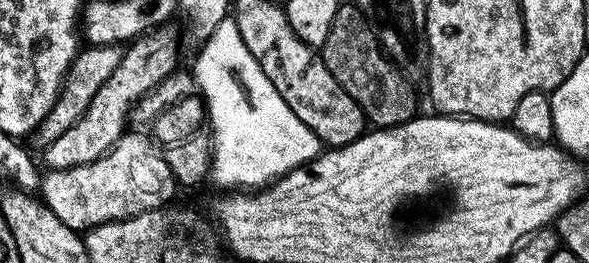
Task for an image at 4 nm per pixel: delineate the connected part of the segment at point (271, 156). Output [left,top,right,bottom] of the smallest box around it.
[193,17,321,189]

